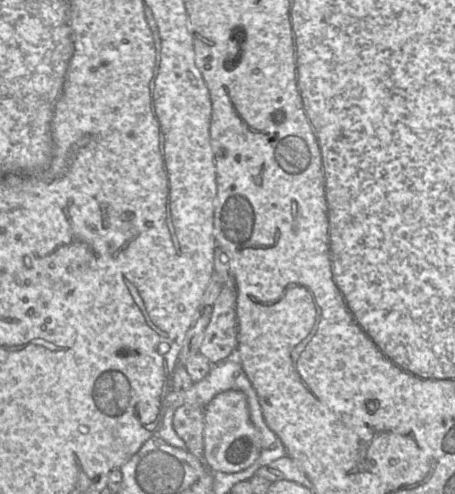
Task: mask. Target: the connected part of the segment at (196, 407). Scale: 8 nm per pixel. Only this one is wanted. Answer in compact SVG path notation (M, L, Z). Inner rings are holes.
M184 403L175 409L172 424L177 435L185 442L186 449L202 459L204 447L204 408L199 404Z

